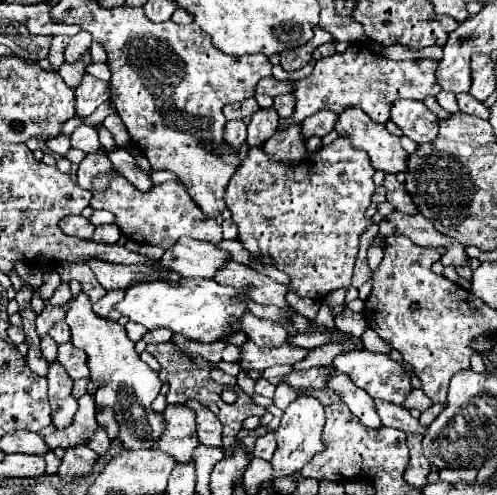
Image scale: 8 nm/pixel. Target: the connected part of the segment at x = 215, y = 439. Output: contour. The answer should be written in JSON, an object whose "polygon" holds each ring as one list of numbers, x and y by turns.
{"polygon":[[187,402,187,408,191,408,197,414,197,432,199,432,199,442,205,446,217,446,221,448,221,422,219,418,203,404,199,402]]}

